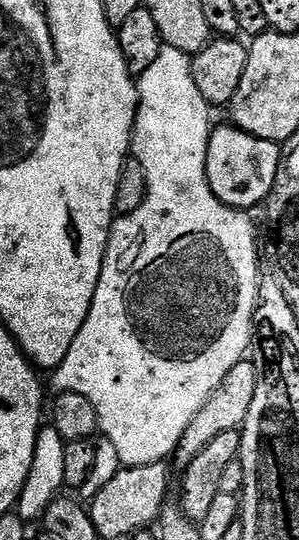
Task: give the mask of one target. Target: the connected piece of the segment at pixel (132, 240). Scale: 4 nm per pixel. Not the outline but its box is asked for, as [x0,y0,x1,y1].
[53,45,260,467]

